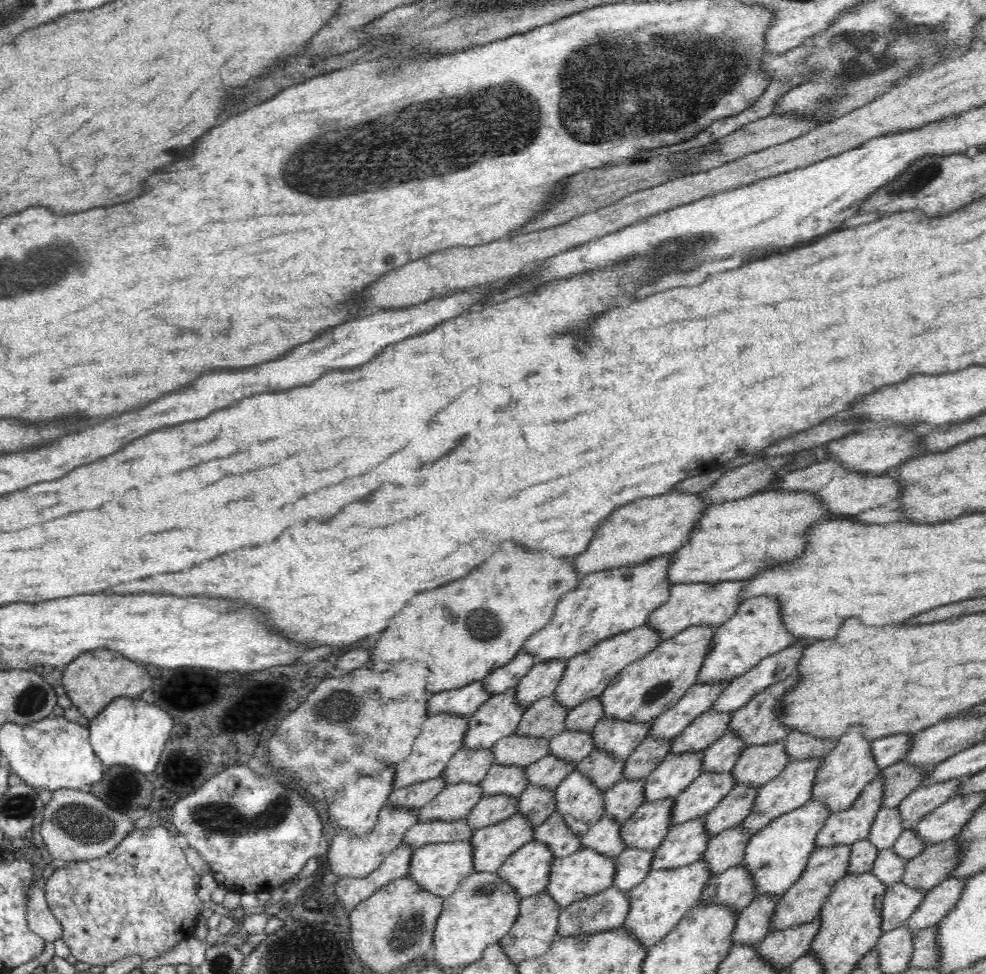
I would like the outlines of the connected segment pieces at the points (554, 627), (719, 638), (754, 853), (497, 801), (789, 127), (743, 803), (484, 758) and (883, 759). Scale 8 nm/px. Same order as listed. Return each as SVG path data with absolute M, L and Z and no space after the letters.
M673 554L656 556L637 565L622 565L583 577L576 591L561 599L549 624L526 640L522 651L534 655L535 662L567 659L590 650L601 640L643 626L669 599L672 582L669 567Z
M760 595L744 600L734 617L717 628L716 642L702 664L698 683L732 681L748 672L768 655L776 654L794 644L798 638L785 628L780 603L774 596Z
M810 799L800 808L775 818L750 838L744 850L744 860L740 863L746 865L754 877L754 898L768 893L782 896L802 876L810 855L815 851L818 832L830 815L829 805Z
M484 794L478 804L475 804L474 808L470 810L466 816L466 821L475 831L516 815L516 806L518 806L516 797L506 795L486 796Z
M788 113L787 115L770 115L755 120L746 126L742 126L742 128L739 128L739 130L736 130L734 133L728 134L720 139L720 150L718 150L716 154L702 154L700 158L694 158L692 160L692 171L687 171L684 176L692 174L692 172L696 174L697 172L707 171L717 166L722 166L727 162L732 162L741 156L752 154L753 152L758 152L783 142L788 142L807 134L818 125L818 121L806 119L806 117L794 115L794 113Z
M736 784L730 792L705 815L706 822L704 827L710 836L716 836L723 830L740 825L742 820L750 814L756 794L758 794L758 785Z
M460 749L449 760L444 774L448 784L470 782L480 784L486 777L488 770L494 764L491 749Z
M897 734L872 741L873 756L878 768L886 768L901 762L912 746L912 735Z

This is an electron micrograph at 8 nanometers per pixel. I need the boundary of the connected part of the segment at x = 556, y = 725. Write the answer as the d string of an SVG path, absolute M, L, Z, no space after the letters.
M554 694L542 697L527 707L514 734L551 739L566 729L564 722L568 712Z

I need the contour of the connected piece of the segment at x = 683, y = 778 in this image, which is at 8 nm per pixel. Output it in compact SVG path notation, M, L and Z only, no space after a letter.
M672 753L646 778L644 802L676 797L698 778L704 767L705 753Z

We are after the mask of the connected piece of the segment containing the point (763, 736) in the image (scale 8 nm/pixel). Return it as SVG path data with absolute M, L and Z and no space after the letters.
M794 672L783 681L778 681L768 686L768 688L762 689L745 705L732 712L732 720L730 720L727 730L736 733L744 741L744 748L754 745L767 745L773 741L784 741L791 731L780 720L781 708L784 707L784 696L792 694L802 678L804 677L800 673Z

